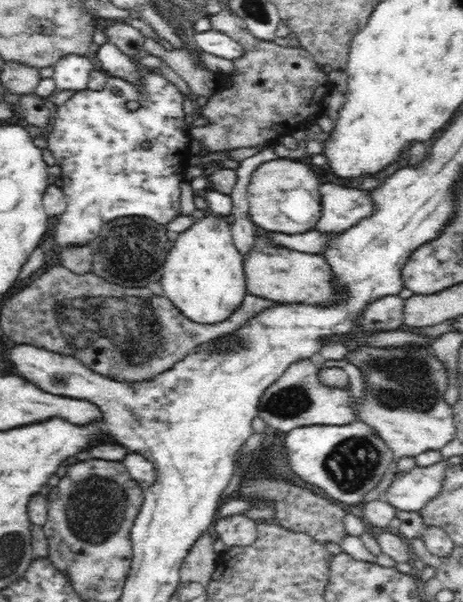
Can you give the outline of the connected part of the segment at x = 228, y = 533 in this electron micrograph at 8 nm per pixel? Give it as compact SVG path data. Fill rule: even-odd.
M240 514L225 518L218 517L214 521L213 530L228 548L245 547L256 540L257 525L256 520Z

